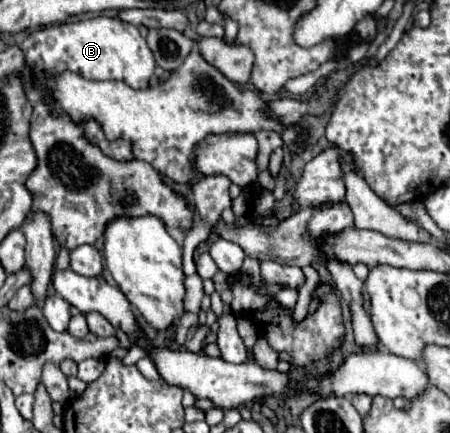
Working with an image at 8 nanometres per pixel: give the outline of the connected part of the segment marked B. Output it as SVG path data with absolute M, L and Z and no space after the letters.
M94 17L76 23L60 23L42 31L30 33L20 49L26 55L28 63L36 63L40 69L48 71L74 71L86 79L114 79L124 81L130 87L144 89L154 73L156 61L152 57L146 39L140 31L114 17Z

